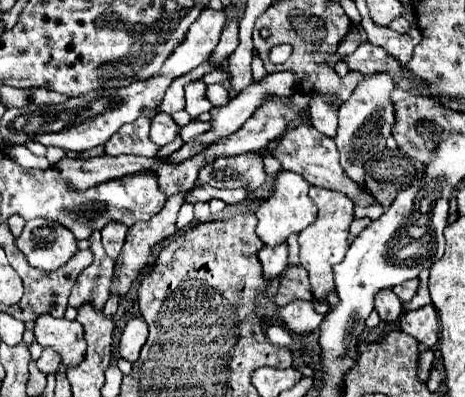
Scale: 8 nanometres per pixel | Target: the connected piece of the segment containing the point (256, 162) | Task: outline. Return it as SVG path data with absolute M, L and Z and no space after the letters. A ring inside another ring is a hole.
M246 152L228 158L214 158L202 166L198 174L200 184L214 188L250 188L256 190L266 180L262 158L256 152Z

